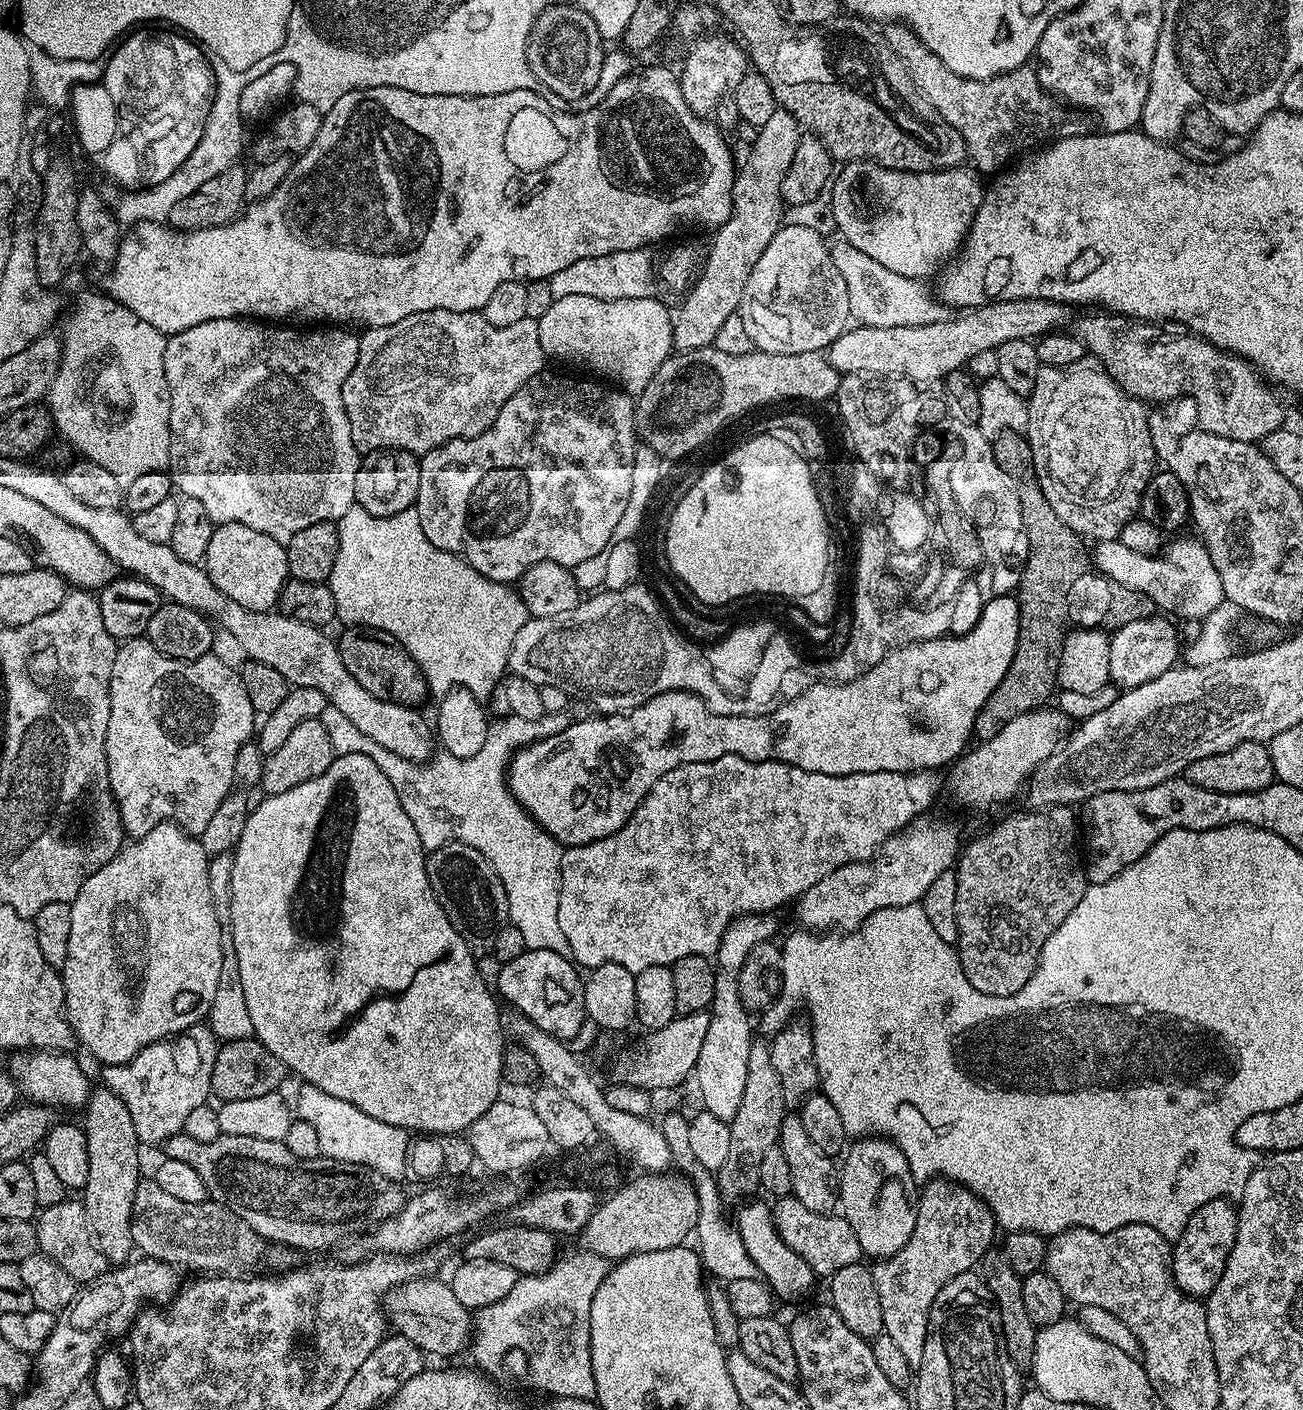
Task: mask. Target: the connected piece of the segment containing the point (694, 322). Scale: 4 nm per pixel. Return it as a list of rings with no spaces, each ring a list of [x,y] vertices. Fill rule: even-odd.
[[[777,107],[772,117],[755,133],[756,141],[748,152],[744,164],[739,165],[736,181],[732,183],[732,213],[720,228],[715,229],[708,257],[703,257],[702,267],[683,293],[680,309],[672,317],[672,346],[676,352],[689,352],[715,345],[718,330],[726,318],[737,315],[742,302],[742,290],[754,270],[754,262],[762,258],[770,238],[778,234],[785,223],[786,205],[782,198],[782,178],[794,162],[794,150],[802,129],[786,109]]]

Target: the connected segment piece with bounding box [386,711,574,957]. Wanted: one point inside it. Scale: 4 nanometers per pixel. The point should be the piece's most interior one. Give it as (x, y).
(476, 808)

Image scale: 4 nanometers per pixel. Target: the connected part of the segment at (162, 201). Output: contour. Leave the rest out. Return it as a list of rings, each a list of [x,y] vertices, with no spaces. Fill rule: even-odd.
[[[233,92],[217,94],[208,115],[207,129],[194,154],[190,154],[190,158],[186,158],[186,162],[182,162],[182,166],[158,186],[127,191],[120,202],[120,212],[118,208],[119,221],[126,226],[135,226],[141,220],[163,221],[171,208],[177,202],[182,202],[182,198],[190,198],[190,194],[194,194],[202,182],[210,182],[214,174],[222,174],[222,170],[233,167],[240,156],[240,124],[242,117],[238,110],[238,96]]]

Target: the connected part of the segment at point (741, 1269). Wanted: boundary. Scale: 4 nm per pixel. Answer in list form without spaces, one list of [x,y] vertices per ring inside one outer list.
[[[678,1112],[668,1113],[658,1124],[660,1132],[666,1138],[666,1144],[670,1149],[673,1167],[695,1186],[698,1197],[698,1222],[696,1223],[695,1237],[698,1238],[700,1248],[698,1255],[703,1269],[714,1275],[715,1279],[728,1283],[739,1279],[757,1277],[756,1266],[743,1246],[742,1238],[731,1221],[726,1220],[724,1207],[726,1207],[720,1187],[717,1186],[715,1173],[707,1170],[692,1152],[689,1130],[689,1117]]]

